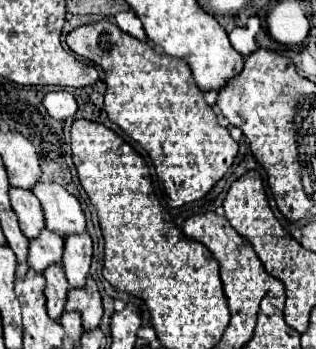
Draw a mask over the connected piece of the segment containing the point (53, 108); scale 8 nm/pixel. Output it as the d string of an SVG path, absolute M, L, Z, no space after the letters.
M47 92L43 104L47 112L57 120L65 120L77 112L77 102L71 92Z

